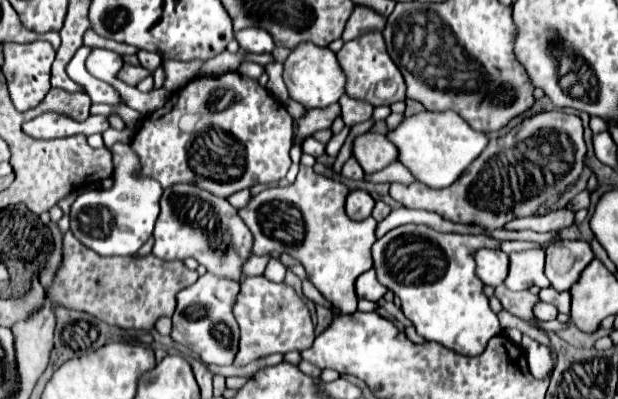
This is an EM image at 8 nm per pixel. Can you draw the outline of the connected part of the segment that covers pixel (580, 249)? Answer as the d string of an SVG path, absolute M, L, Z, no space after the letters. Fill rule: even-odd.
M554 240L546 246L546 276L558 292L570 290L580 272L594 258L592 246L580 240Z

